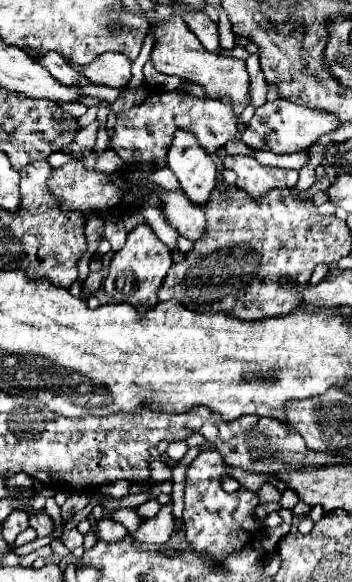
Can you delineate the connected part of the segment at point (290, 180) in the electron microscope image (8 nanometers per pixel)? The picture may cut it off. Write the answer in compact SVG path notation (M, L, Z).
M227 156L223 160L227 168L231 168L237 175L236 186L245 190L251 198L261 198L273 188L293 188L297 184L297 170L281 170L275 166L261 166L253 156Z

